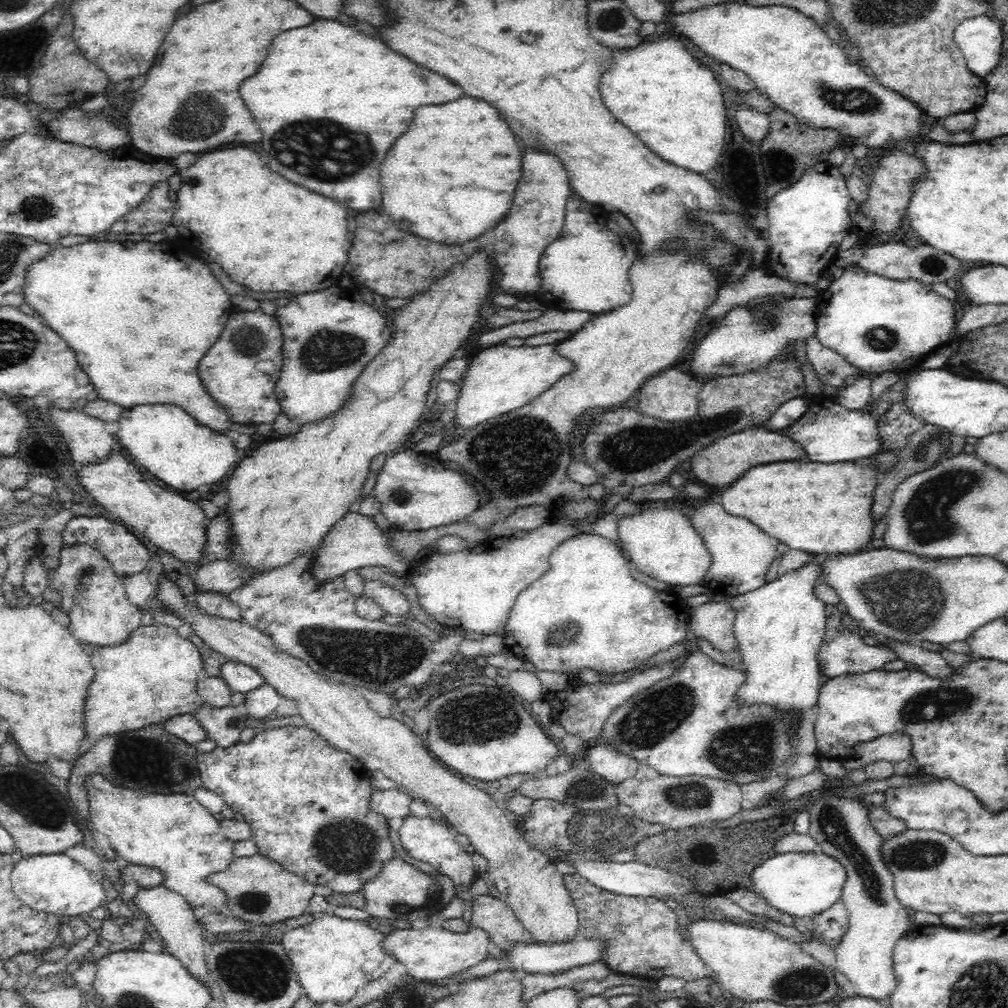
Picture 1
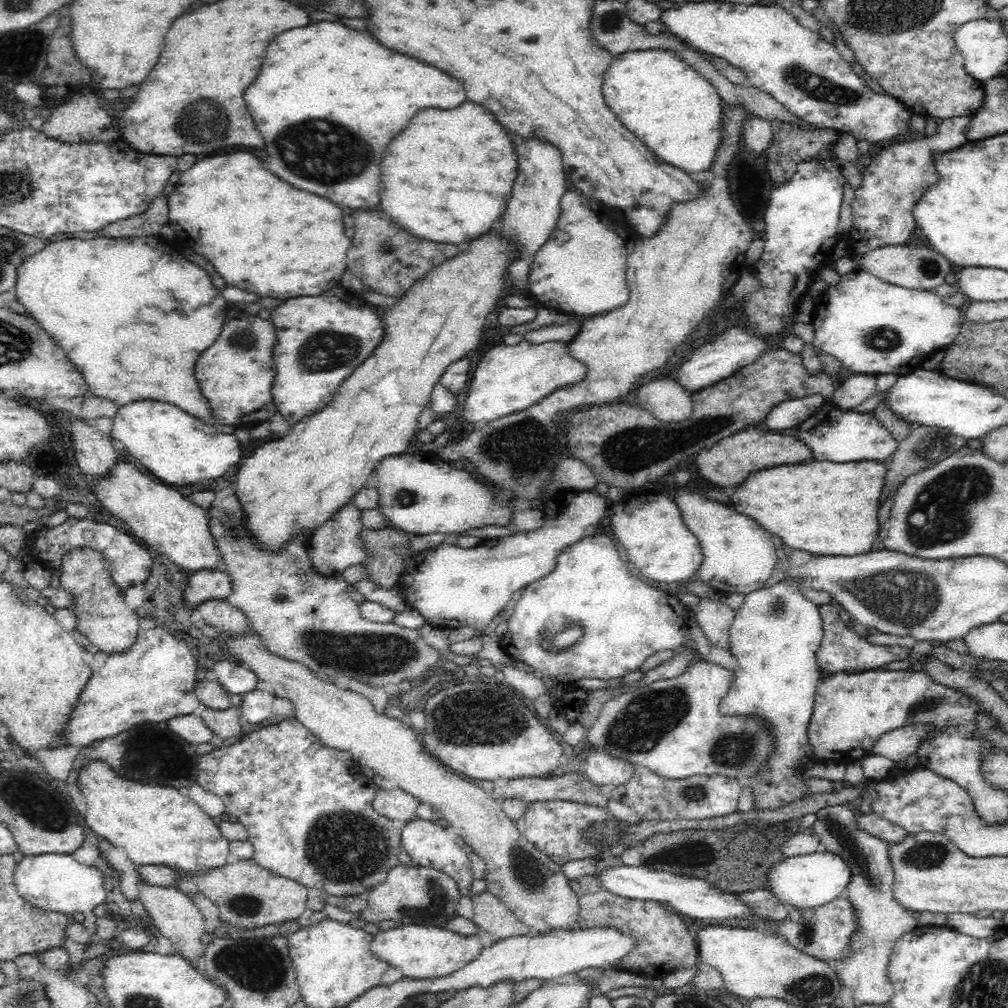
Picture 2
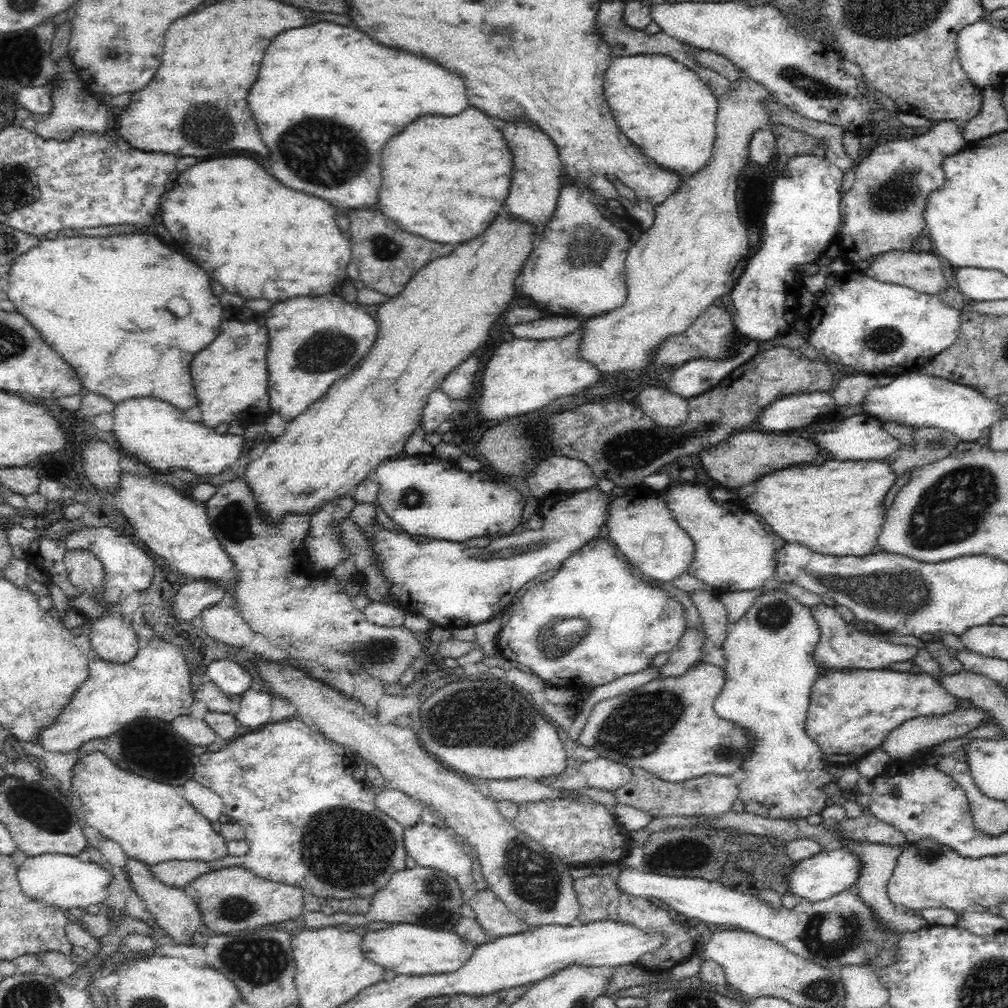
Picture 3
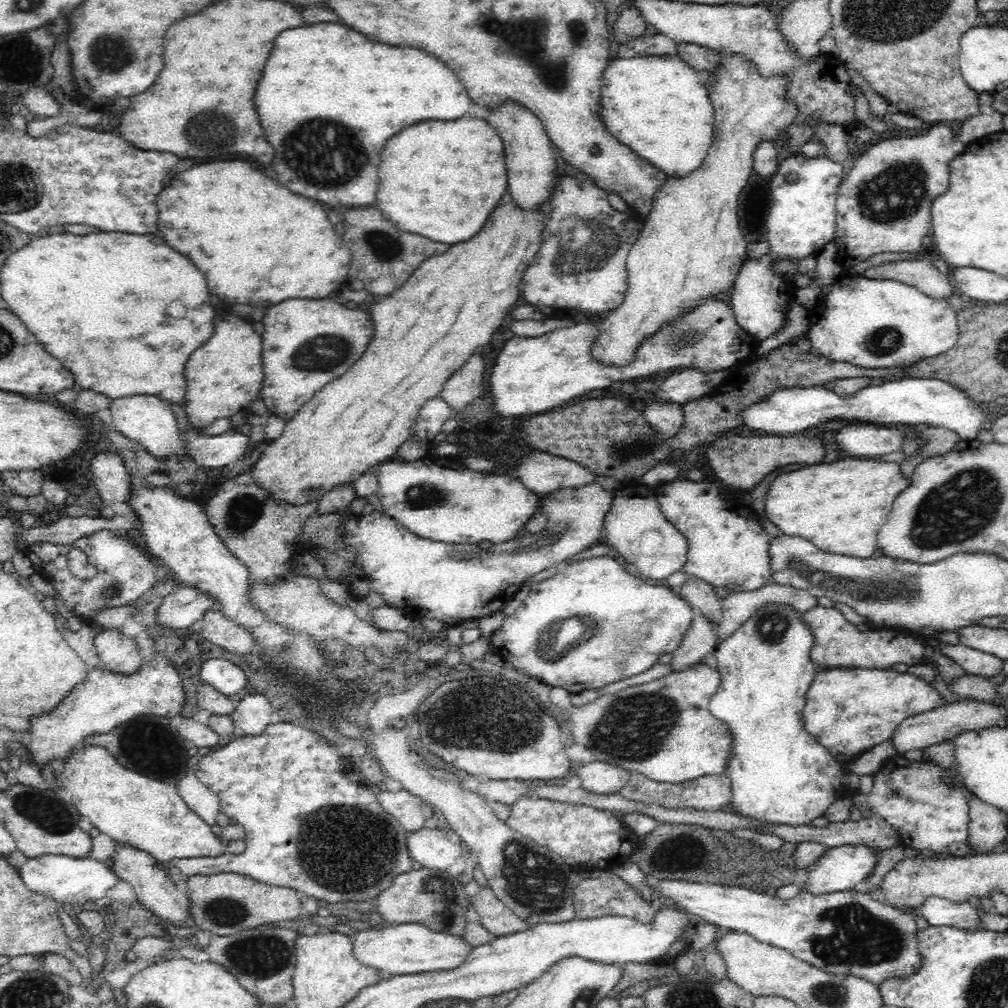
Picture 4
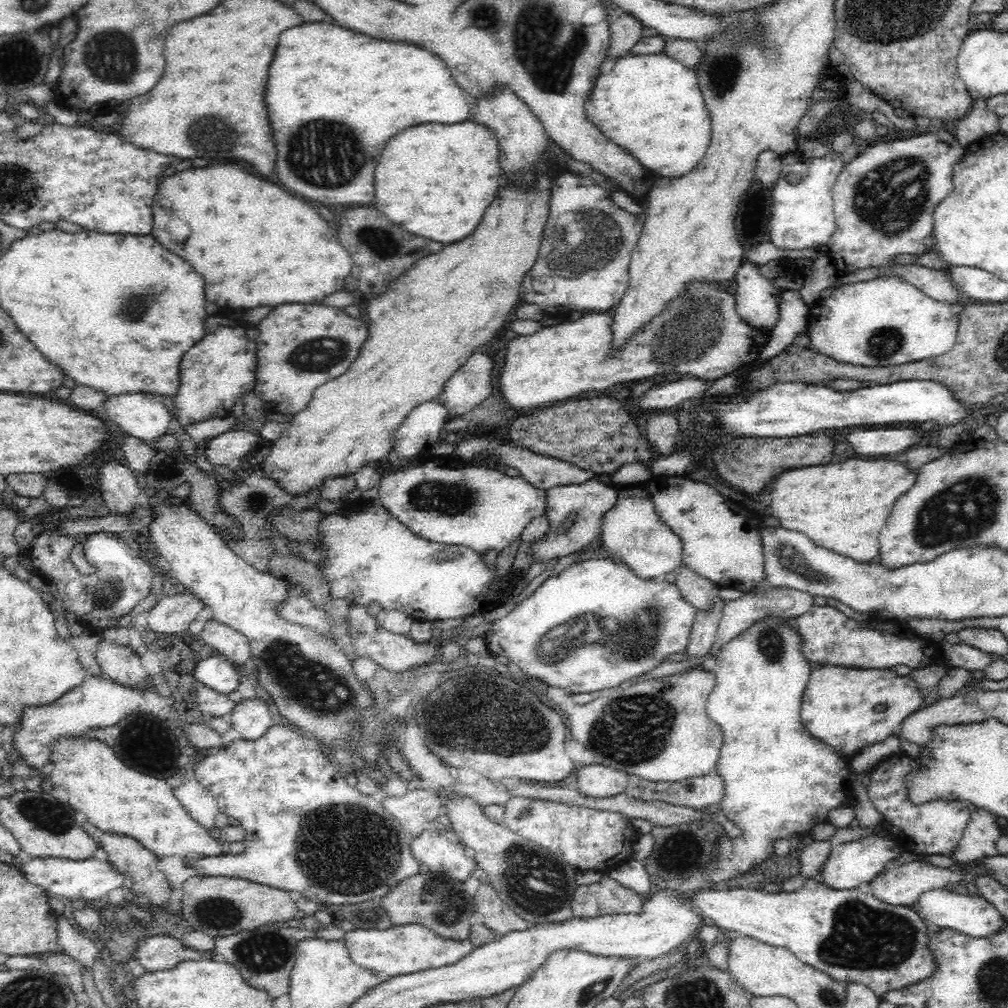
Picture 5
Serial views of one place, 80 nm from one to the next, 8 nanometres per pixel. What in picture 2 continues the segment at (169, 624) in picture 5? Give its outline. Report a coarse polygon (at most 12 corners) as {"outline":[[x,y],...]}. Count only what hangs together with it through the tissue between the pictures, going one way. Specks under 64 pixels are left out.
{"outline":[[224,567],[196,570],[184,600],[192,612],[206,600],[227,599]]}

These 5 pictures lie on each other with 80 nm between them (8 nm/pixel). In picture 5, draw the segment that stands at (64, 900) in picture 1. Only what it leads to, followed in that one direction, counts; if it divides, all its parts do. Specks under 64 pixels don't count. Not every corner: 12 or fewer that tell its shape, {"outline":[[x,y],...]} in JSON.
{"outline":[[32,857],[22,874],[46,895],[93,902],[124,883],[112,864]]}

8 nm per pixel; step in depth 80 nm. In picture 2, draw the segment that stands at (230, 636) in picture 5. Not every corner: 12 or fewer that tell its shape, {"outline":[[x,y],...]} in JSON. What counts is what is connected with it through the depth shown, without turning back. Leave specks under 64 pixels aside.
{"outline":[[227,599],[206,600],[196,610],[203,624],[225,634],[251,630]]}

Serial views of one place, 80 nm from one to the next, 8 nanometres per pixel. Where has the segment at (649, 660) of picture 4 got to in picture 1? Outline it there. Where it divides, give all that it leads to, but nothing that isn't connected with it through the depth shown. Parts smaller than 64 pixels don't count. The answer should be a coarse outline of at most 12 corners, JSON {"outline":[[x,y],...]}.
{"outline":[[574,534],[504,645],[538,670],[616,674],[685,641],[685,609],[616,543]]}

